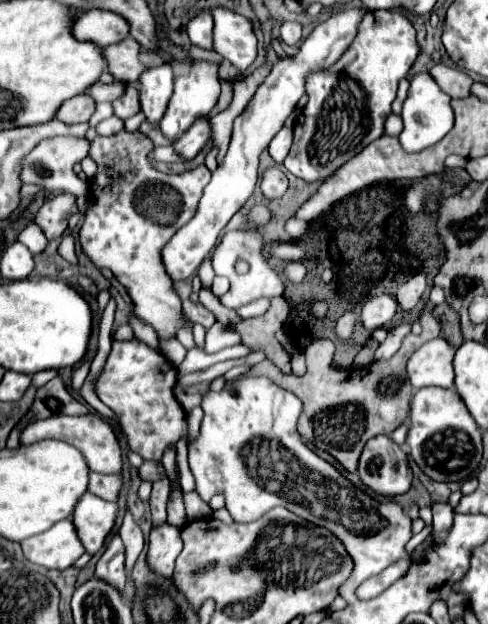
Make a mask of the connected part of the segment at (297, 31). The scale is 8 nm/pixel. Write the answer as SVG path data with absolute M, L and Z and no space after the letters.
M282 23L280 27L280 39L286 45L298 45L302 39L302 27L300 23Z

